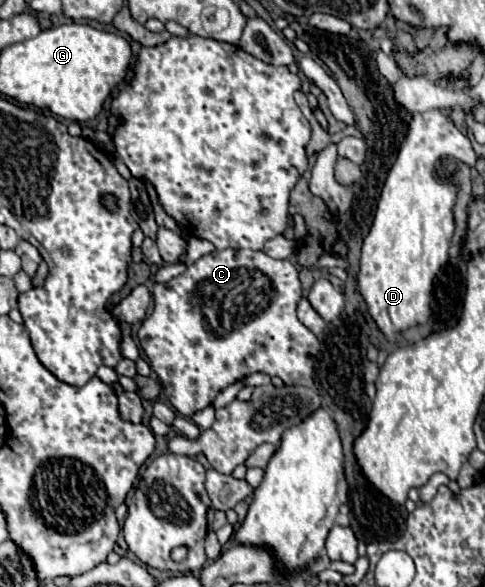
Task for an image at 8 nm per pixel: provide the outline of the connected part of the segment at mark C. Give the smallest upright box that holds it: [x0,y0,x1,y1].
[139,248,319,416]

